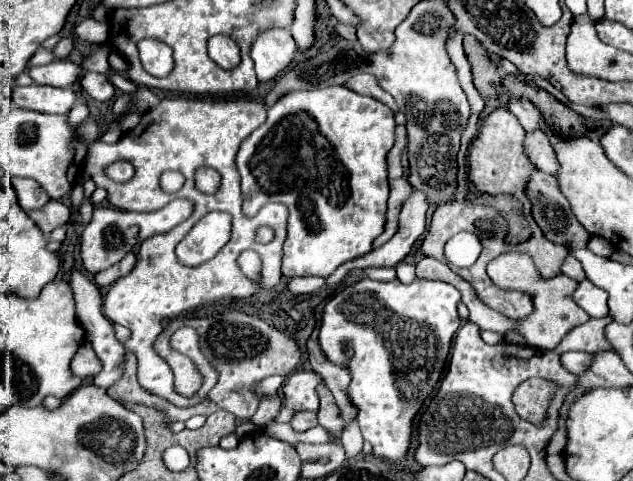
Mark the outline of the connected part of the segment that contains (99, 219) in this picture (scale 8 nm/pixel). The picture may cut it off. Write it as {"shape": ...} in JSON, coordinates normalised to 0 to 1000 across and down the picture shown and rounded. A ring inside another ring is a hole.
{"shape":[[[280,412],[273,420],[267,420],[258,437],[248,441],[235,441],[235,445],[216,445],[216,441],[191,441],[182,432],[153,432],[147,441],[147,457],[141,462],[141,470],[128,482],[128,541],[131,541],[131,557],[141,570],[153,570],[163,565],[169,557],[175,557],[179,549],[191,545],[197,536],[201,524],[207,524],[207,516],[242,491],[242,486],[258,486],[267,482],[273,470],[292,462],[305,441],[305,424],[299,416]]]}

